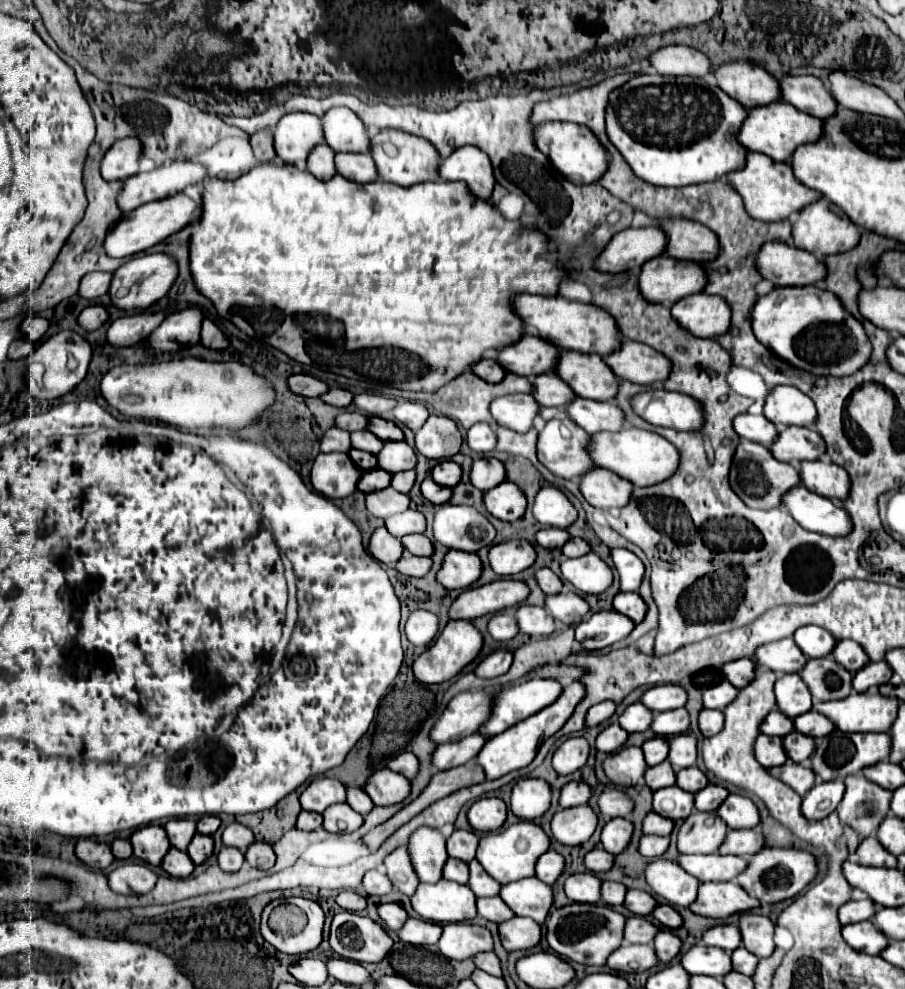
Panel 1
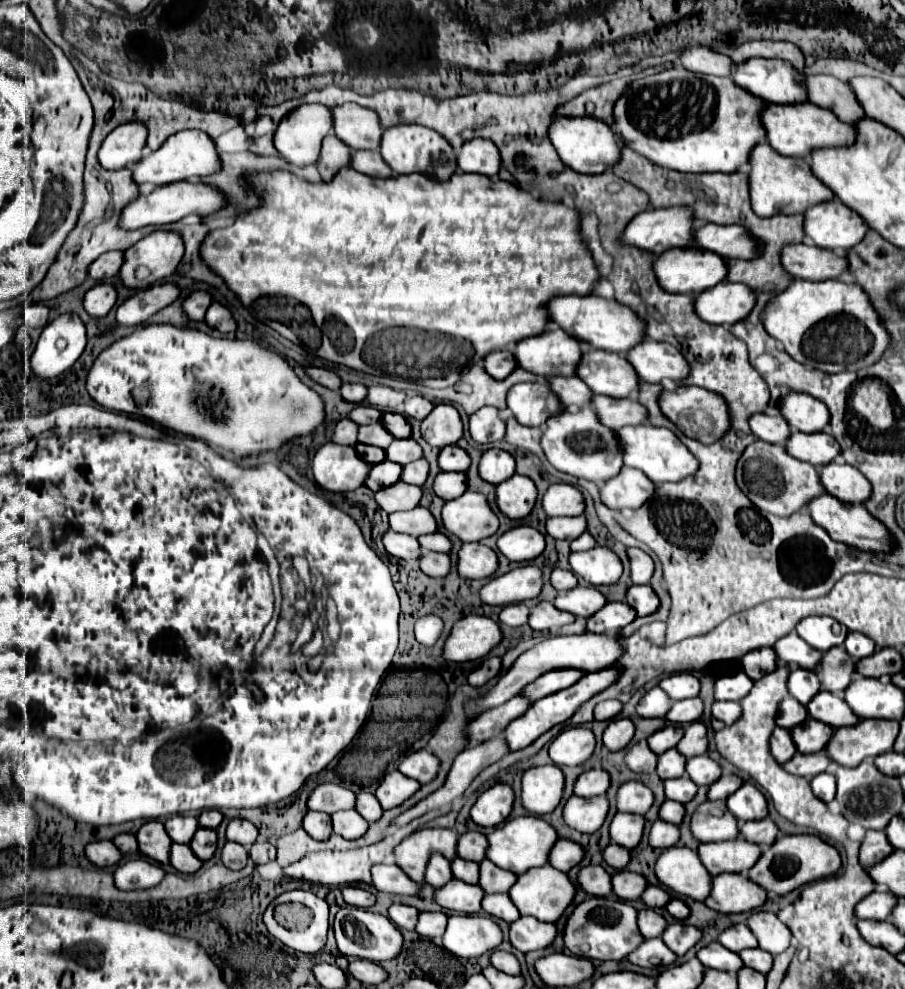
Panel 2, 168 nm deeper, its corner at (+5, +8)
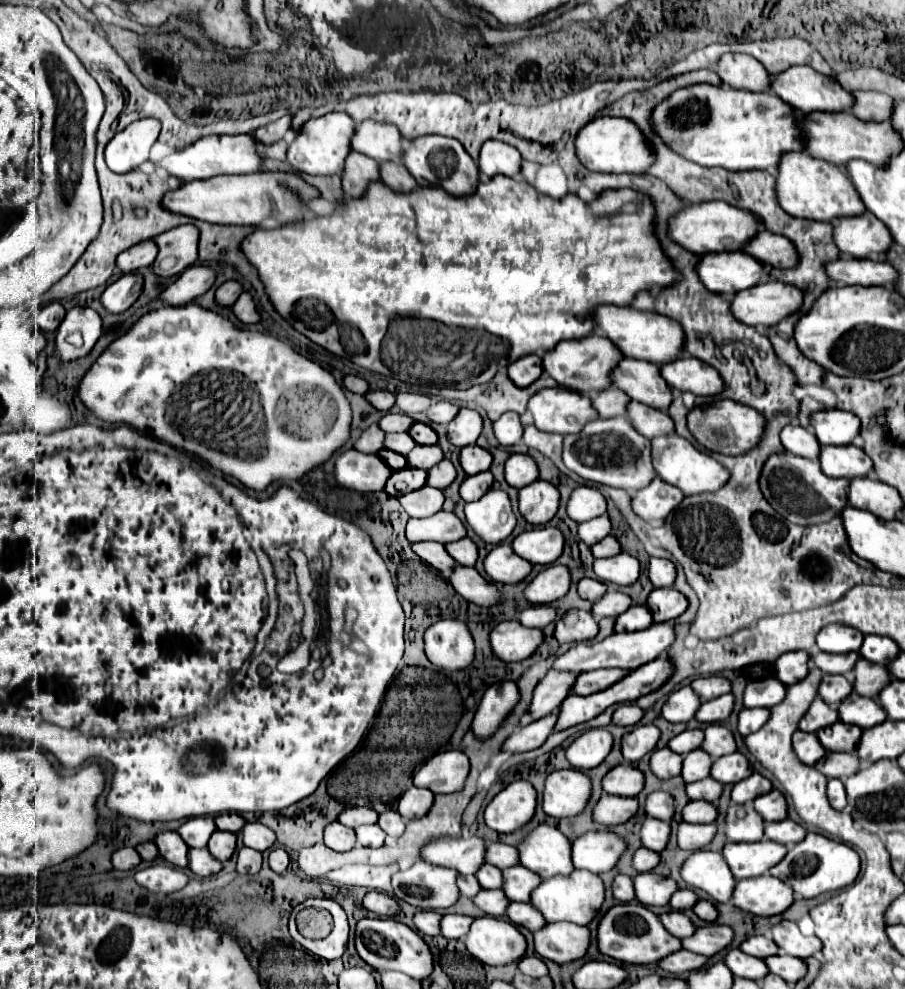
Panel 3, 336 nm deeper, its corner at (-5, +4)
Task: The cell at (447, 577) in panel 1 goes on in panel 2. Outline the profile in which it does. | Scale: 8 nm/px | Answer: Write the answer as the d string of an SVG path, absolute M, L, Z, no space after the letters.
M464 543L458 553L458 573L466 579L486 579L498 569L498 555L482 543Z

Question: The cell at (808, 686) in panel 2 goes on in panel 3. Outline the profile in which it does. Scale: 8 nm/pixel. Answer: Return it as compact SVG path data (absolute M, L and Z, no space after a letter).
M824 675L818 687L818 695L828 705L838 705L846 695L852 693L852 683L844 675Z

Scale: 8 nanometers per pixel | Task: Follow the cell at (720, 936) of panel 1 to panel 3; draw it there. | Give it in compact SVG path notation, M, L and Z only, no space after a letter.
M764 935L748 937L746 941L742 941L740 951L748 953L752 957L758 957L758 959L764 959L764 957L770 957L770 955L776 955L778 953L776 943L770 941L770 937L764 937Z

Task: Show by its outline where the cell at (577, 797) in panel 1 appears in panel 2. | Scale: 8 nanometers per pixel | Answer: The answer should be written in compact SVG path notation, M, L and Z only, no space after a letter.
M600 767L600 769L590 769L584 771L576 785L574 785L574 793L580 797L596 797L596 795L606 795L606 791L610 789L610 775Z

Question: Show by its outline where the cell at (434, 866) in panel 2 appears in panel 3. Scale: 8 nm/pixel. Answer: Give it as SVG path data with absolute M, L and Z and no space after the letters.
M458 875L456 877L456 885L458 885L460 893L466 895L466 897L470 897L470 899L480 891L480 885L478 885L478 881L476 881L474 875Z

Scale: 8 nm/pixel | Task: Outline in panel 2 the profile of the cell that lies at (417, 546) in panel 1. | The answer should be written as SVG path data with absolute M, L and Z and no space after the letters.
M432 533L432 535L422 535L422 537L418 537L418 541L420 541L420 545L424 547L424 549L428 549L428 551L444 551L444 553L450 553L450 549L452 549L452 541L444 535L444 533Z

